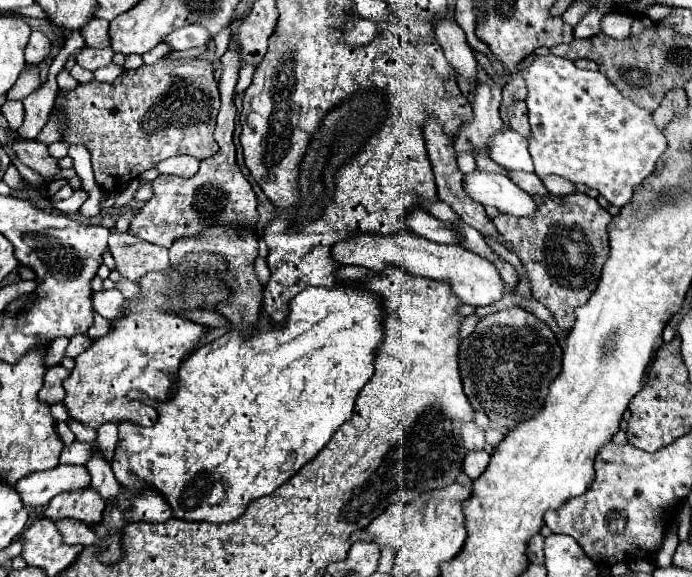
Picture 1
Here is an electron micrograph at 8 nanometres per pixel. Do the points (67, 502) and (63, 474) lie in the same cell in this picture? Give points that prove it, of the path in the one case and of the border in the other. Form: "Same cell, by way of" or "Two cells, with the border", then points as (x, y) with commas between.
Two cells, with the border (44, 508), (48, 506), (48, 503), (56, 495), (65, 492), (83, 492), (83, 490), (91, 486)

